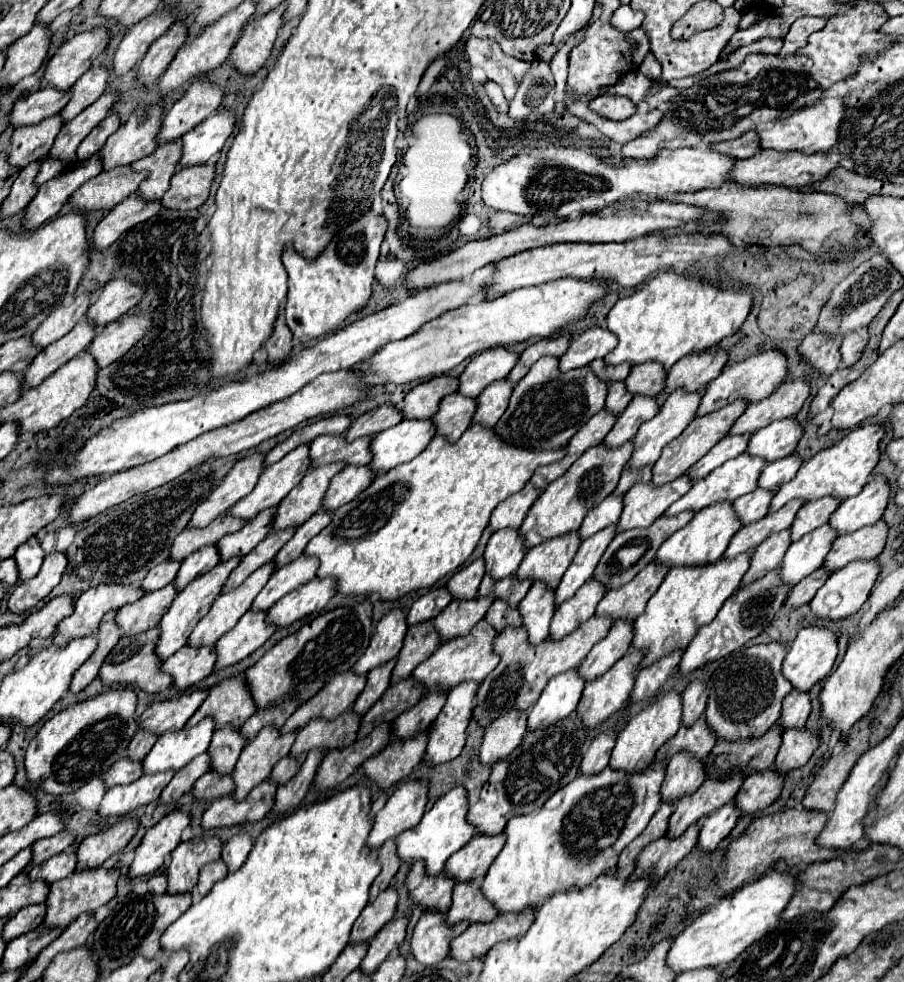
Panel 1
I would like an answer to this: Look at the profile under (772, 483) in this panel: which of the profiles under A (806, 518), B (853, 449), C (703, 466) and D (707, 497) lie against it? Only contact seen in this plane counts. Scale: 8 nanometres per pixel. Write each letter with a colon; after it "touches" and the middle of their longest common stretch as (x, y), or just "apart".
A: apart
B: touches (791, 478)
C: apart
D: touches (759, 474)

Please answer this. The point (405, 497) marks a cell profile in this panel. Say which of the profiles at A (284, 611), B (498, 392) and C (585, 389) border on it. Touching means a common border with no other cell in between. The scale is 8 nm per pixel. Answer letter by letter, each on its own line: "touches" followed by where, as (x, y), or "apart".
A: touches (329, 577)
B: touches (482, 426)
C: touches (520, 447)

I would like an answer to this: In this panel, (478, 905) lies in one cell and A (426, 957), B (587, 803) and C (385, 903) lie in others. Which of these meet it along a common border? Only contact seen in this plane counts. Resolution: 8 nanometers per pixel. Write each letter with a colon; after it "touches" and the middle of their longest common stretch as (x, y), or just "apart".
A: touches (455, 924)
B: touches (487, 899)
C: apart

